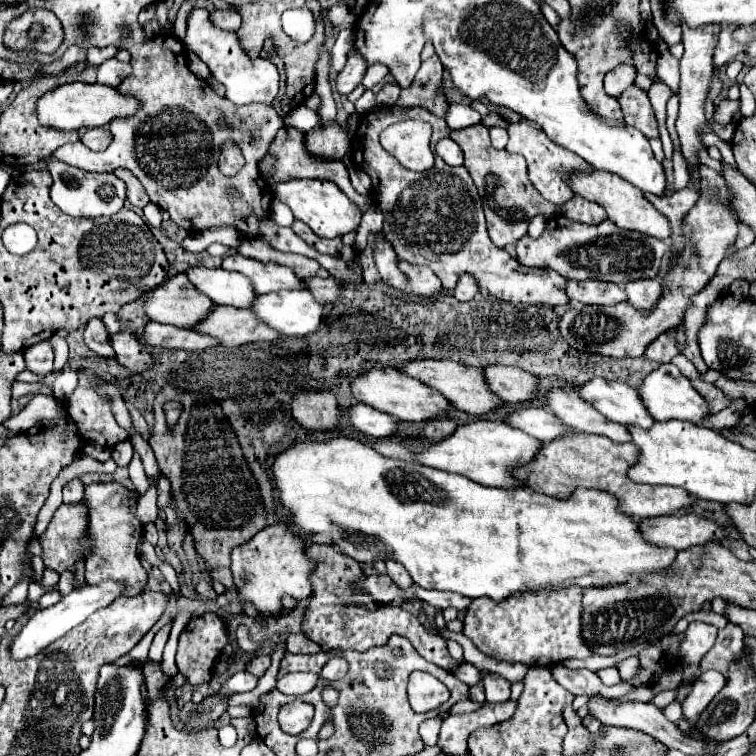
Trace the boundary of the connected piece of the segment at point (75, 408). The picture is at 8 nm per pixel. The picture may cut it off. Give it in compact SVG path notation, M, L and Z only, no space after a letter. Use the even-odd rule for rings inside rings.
M86 377L84 381L80 379L76 391L68 399L66 409L70 409L70 417L78 431L96 431L94 441L100 445L115 446L128 439L126 429L122 429L112 415L110 403L92 389Z

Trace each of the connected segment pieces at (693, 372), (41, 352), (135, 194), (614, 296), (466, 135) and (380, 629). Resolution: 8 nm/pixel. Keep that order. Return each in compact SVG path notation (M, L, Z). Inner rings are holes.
M676 355L671 362L674 363L674 365L678 365L678 369L682 371L682 375L686 375L686 377L692 379L692 381L702 377L702 373L700 373L700 371L698 371L698 369L696 369L696 367L694 367L694 365L684 357L684 355Z
M40 341L36 345L32 345L30 349L24 351L24 359L26 359L26 369L36 373L36 375L48 375L52 373L52 347L50 341Z
M116 169L114 171L114 175L116 177L120 177L122 181L126 181L126 185L128 185L128 201L134 205L134 207L138 207L138 209L144 209L146 205L148 205L148 197L146 197L146 191L142 189L142 185L140 185L140 181L130 173L130 171L126 171L126 169Z
M566 279L566 295L570 301L578 301L582 305L612 305L626 301L626 293L622 287L606 281L572 281Z
M482 123L466 127L462 131L452 131L450 137L464 151L464 157L466 157L464 167L470 171L470 175L478 187L478 193L484 201L488 233L498 247L506 247L510 243L516 243L520 237L524 237L532 217L544 215L546 219L550 219L550 217L562 213L562 209L558 205L546 201L538 193L538 189L530 183L526 159L520 153L510 153L506 149L494 149L490 143L488 129Z
M312 543L306 547L306 557L316 563L316 567L310 575L314 595L312 595L306 615L304 615L304 621L308 623L306 637L310 641L316 641L322 647L322 651L330 651L330 649L368 651L370 647L386 645L388 637L392 633L398 633L398 635L406 637L414 645L414 649L424 659L432 661L434 665L448 669L448 671L454 671L460 665L458 661L454 661L448 655L446 639L440 633L428 633L424 629L424 625L416 619L416 615L404 611L398 605L396 607L378 605L372 601L372 597L366 591L352 585L354 581L364 577L362 567L354 559L338 553L332 545L318 545L318 543Z

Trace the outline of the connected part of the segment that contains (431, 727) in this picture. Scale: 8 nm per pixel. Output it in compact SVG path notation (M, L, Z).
M434 717L434 719L426 719L422 725L420 725L420 735L422 735L422 741L426 747L432 747L436 745L438 741L438 731L440 731L440 721Z

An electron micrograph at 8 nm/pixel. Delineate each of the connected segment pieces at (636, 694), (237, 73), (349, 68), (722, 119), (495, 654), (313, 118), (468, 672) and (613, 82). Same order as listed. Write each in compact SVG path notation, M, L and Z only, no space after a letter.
M644 685L644 687L636 687L636 689L634 689L630 695L620 697L620 701L644 701L644 703L648 703L652 697L654 697L652 689Z
M196 7L190 11L184 45L186 45L186 49L194 51L210 67L212 77L226 87L226 99L230 99L232 103L236 103L236 105L248 105L248 103L272 105L274 103L278 89L280 89L278 67L266 59L254 59L254 61L246 59L244 51L240 49L238 37L234 33L218 29L210 21L208 9Z
M354 49L348 53L348 61L344 69L336 75L336 89L340 95L348 95L364 77L366 73L366 61L362 55L358 55Z
M722 100L718 106L715 107L714 119L718 121L718 123L722 123L722 125L726 125L726 123L730 123L732 121L732 117L734 113L740 109L741 101L737 100Z
M572 585L568 589L538 589L494 601L490 597L472 599L464 617L464 635L488 657L506 663L524 663L528 667L550 667L566 659L588 659L594 655L582 635L582 589Z
M306 107L292 109L288 115L284 115L284 123L286 125L302 129L304 133L310 131L310 129L314 129L314 125L318 125L318 121L320 121L320 117L312 109L306 109Z
M462 663L462 665L454 671L454 675L456 675L460 681L464 681L466 685L470 685L470 687L474 687L474 685L478 685L478 683L482 681L480 671L478 671L474 665L470 665L470 663Z
M622 63L622 65L616 65L612 71L606 73L604 89L608 95L618 97L626 87L630 87L634 83L634 79L636 79L636 67Z

